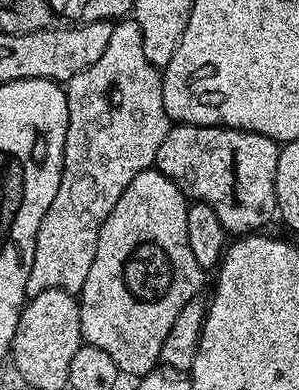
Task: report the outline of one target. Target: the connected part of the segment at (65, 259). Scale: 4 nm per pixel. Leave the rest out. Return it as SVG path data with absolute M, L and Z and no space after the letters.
M126 17L114 23L112 37L108 37L108 49L104 49L104 54L96 60L96 65L88 65L88 69L76 73L76 77L72 77L69 83L65 84L64 90L68 101L68 133L64 137L64 161L62 162L60 189L56 189L56 197L52 197L52 205L48 205L48 213L44 213L44 221L40 221L40 229L36 233L36 253L32 253L32 273L28 273L26 286L26 294L30 297L44 293L48 289L60 289L71 293L81 292L84 281L88 277L88 269L92 269L92 257L96 257L96 241L100 241L100 229L104 221L108 221L108 213L112 213L116 201L120 201L120 193L128 189L132 177L136 177L136 173L144 173L154 167L156 152L160 150L160 145L172 126L172 120L164 109L162 76L159 68L153 67L148 57L144 57L144 37L140 33L140 25L135 23L133 18Z

